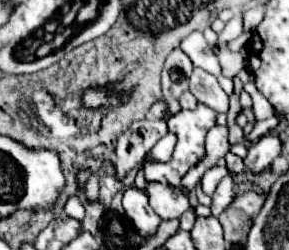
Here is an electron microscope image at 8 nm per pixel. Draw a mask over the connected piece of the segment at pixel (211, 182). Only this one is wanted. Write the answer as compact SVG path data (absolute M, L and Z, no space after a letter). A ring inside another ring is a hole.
M216 166L208 170L201 179L203 191L208 195L210 195L210 193L214 193L218 182L226 175L231 175L226 166Z

